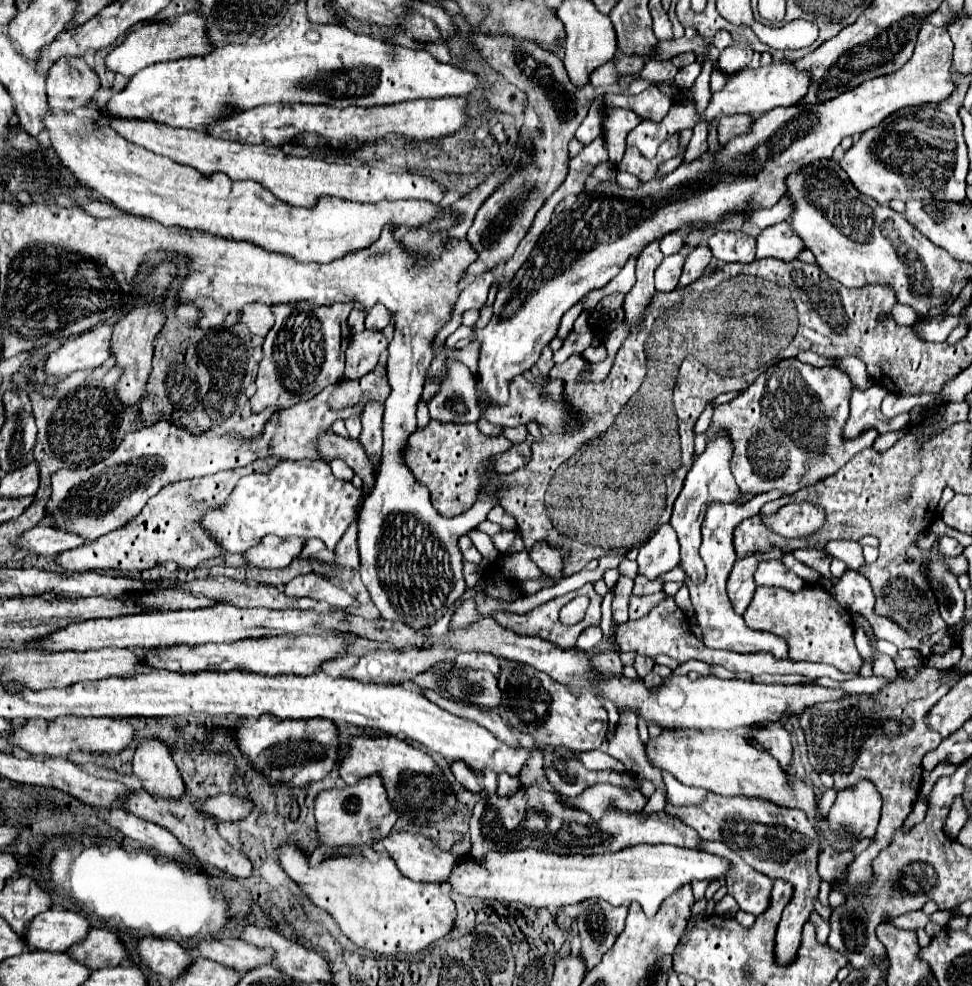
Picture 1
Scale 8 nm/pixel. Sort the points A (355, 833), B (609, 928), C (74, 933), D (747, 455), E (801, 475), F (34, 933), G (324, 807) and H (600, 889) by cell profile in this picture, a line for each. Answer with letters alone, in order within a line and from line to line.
A G
B
C F
D E
H

